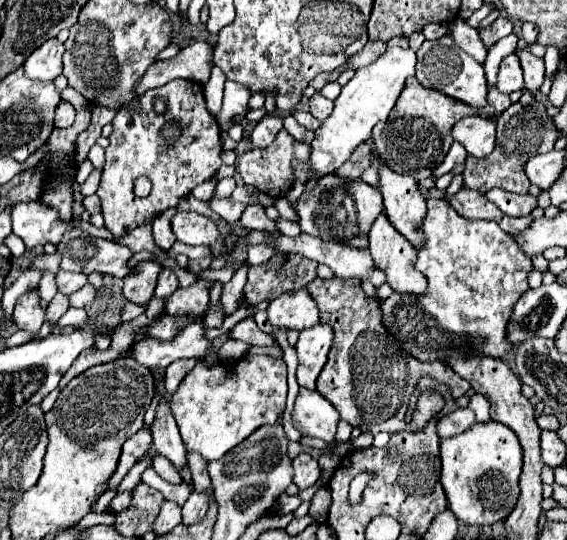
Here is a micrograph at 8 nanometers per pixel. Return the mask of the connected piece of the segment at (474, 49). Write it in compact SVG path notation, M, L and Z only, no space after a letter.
M457 18L449 24L449 34L451 38L455 40L455 44L467 52L469 56L473 56L479 64L485 62L485 56L487 56L487 48L485 44L481 44L481 38L479 38L479 32L471 26L465 24L463 18Z

